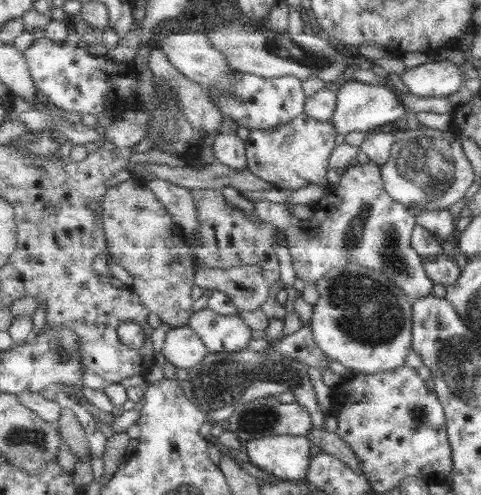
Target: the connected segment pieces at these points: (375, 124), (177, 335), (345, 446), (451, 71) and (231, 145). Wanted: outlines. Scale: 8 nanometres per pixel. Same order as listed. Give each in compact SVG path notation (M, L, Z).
M349 77L335 87L335 90L337 101L335 111L331 116L331 123L335 123L338 133L345 135L349 132L359 131L368 134L376 131L383 124L389 124L389 122L395 122L395 120L407 116L408 110L401 103L399 94L385 85L372 85Z
M181 326L166 333L161 353L164 362L188 370L201 364L210 350L191 326Z
M313 428L307 436L311 442L319 446L320 450L333 453L337 458L346 462L353 470L358 471L359 474L365 476L365 471L363 471L363 467L361 467L361 459L357 457L355 449L336 433L333 434L327 432L325 429Z
M451 60L429 62L406 68L399 78L415 95L424 97L449 96L465 84L465 74Z
M224 132L216 136L212 145L214 157L232 170L248 169L246 140L239 138L236 132Z

